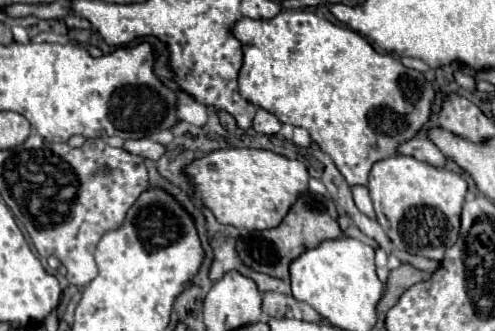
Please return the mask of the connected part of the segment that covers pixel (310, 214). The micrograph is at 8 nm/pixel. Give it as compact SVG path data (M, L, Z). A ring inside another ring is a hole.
M301 193L285 219L275 229L265 231L243 231L237 239L237 255L245 263L245 267L289 281L289 263L299 257L303 251L319 245L319 241L325 239L337 239L341 237L341 229L337 225L337 207L333 201L313 195L313 193Z

